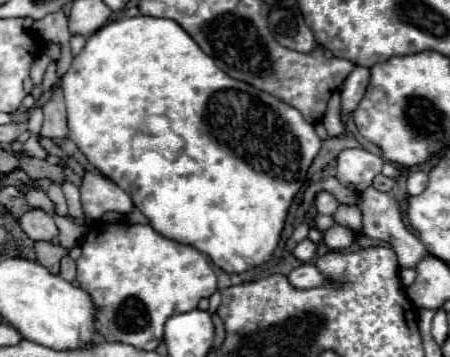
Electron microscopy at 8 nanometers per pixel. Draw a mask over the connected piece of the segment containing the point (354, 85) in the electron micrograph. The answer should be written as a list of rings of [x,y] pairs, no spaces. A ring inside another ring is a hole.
[[[355,66],[353,72],[347,76],[347,80],[343,82],[343,88],[341,88],[341,108],[343,108],[341,118],[343,118],[343,122],[359,106],[369,80],[371,80],[371,70],[363,68],[363,66]]]

